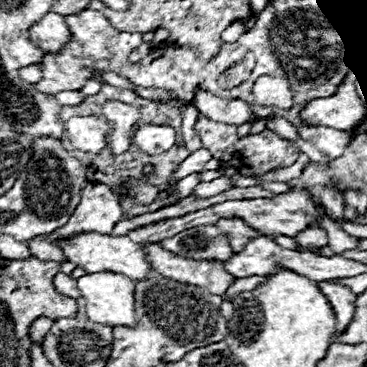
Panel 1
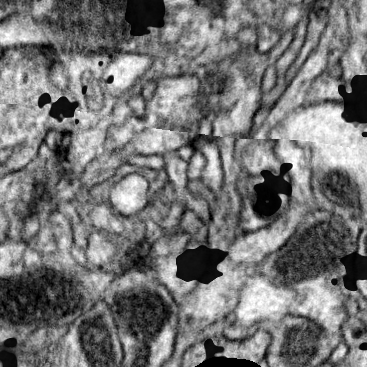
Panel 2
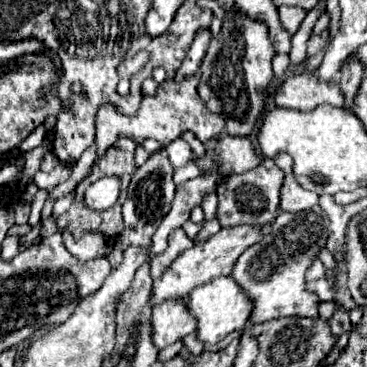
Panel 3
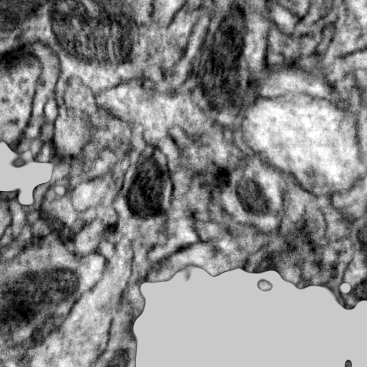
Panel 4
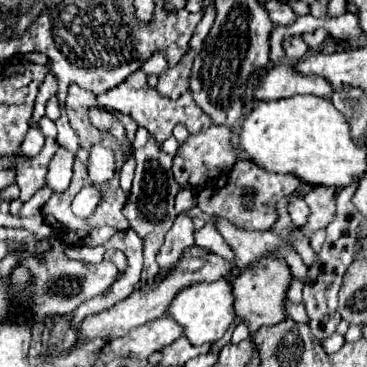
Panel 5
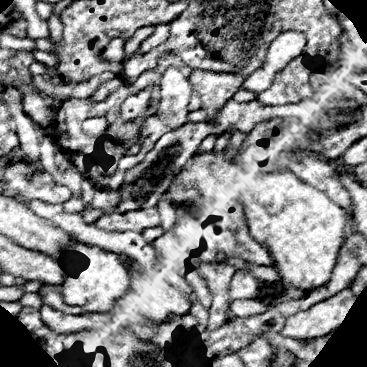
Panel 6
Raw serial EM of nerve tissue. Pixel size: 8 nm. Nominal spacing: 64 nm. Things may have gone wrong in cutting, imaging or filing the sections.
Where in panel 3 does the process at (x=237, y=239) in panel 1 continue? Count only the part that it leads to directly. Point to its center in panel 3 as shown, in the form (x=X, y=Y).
(x=238, y=155)

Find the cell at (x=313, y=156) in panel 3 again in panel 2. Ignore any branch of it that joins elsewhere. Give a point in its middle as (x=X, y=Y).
(x=359, y=160)

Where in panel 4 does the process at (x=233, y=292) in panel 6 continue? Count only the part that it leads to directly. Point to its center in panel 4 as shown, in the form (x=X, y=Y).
(x=296, y=201)

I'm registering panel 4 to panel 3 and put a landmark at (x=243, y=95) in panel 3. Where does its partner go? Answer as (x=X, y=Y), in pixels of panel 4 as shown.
(x=235, y=89)

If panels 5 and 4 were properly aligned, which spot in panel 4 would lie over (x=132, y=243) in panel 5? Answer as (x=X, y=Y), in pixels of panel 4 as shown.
(x=122, y=236)

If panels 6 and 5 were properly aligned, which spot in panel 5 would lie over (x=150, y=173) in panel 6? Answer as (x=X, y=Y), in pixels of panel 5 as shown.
(x=153, y=194)

